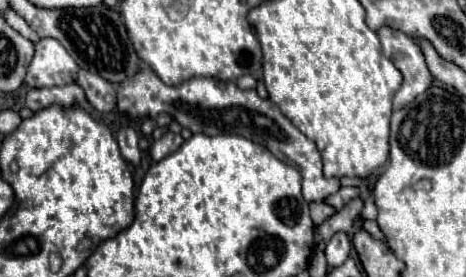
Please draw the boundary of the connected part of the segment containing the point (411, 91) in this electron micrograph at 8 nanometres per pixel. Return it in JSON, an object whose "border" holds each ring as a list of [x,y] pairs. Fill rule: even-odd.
{"border":[[[382,27],[378,31],[378,39],[382,43],[384,57],[388,57],[404,75],[404,83],[394,95],[394,109],[402,109],[432,85],[432,75],[424,63],[420,47],[416,47],[408,35]]]}

